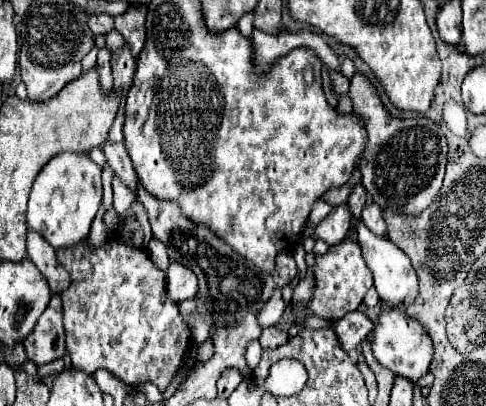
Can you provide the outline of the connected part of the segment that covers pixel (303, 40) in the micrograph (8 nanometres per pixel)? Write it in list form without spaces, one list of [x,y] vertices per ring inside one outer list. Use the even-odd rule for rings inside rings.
[[[253,28],[251,34],[253,44],[253,58],[255,58],[255,72],[265,74],[281,56],[289,54],[293,48],[309,48],[313,50],[323,64],[339,64],[339,56],[327,46],[327,42],[309,30],[303,32],[279,32],[279,34],[265,34]]]

